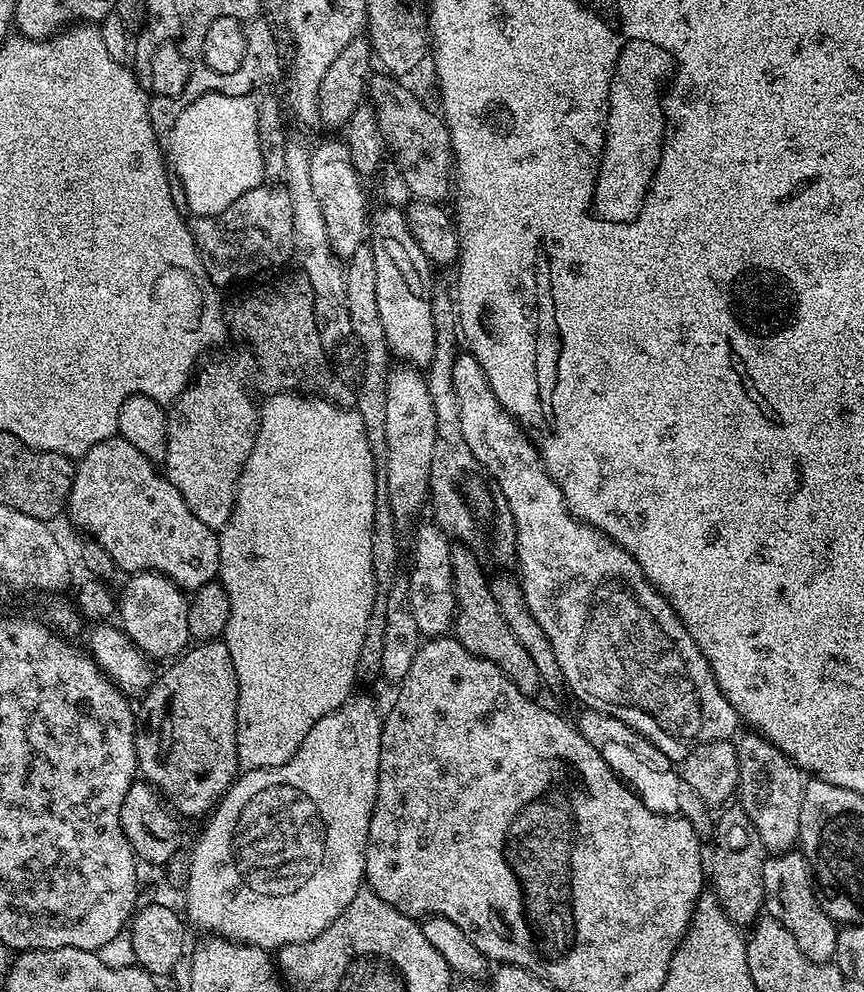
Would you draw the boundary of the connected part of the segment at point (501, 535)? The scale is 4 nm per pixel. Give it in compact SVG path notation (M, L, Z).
M444 288L431 289L430 299L432 301L432 317L434 318L434 358L428 363L426 379L428 392L434 402L434 418L436 419L436 449L430 466L430 512L434 515L434 523L444 531L445 536L452 538L457 536L461 545L467 546L477 554L488 551L496 560L504 564L512 564L516 554L516 527L514 518L510 514L510 506L502 494L502 490L495 480L480 467L474 458L470 446L466 446L466 438L462 438L462 426L458 418L458 398L452 393L454 390L454 362L458 355L456 340L458 344L458 317L456 305L451 291Z

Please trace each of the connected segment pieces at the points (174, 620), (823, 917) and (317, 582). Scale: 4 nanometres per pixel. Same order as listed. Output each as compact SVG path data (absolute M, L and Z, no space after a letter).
M158 572L129 575L123 584L124 589L118 592L118 624L137 650L156 662L168 662L181 655L192 640L188 617L189 597L178 585Z
M793 850L765 859L763 911L794 934L794 942L798 942L798 950L802 950L806 958L827 964L835 957L838 925L822 910L812 870L803 851Z
M280 390L269 398L265 404L259 405L260 409L260 429L256 432L256 441L246 458L244 468L240 471L240 477L236 483L236 501L232 507L232 516L226 521L224 527L219 529L220 537L220 574L218 583L226 590L230 598L230 618L226 622L226 630L223 634L223 641L230 650L230 658L234 658L234 674L238 678L238 698L236 699L236 759L239 767L244 770L253 768L277 768L286 763L296 753L296 745L310 734L312 729L323 716L328 716L335 708L341 708L345 700L353 695L352 682L357 679L356 666L359 660L359 648L362 646L362 640L366 636L367 619L370 618L372 601L375 598L376 582L375 574L371 564L371 528L374 522L375 510L375 464L369 456L366 434L361 429L360 417L353 414L349 409L341 408L339 404L332 403L331 400L324 399L319 394L297 394L292 390Z

